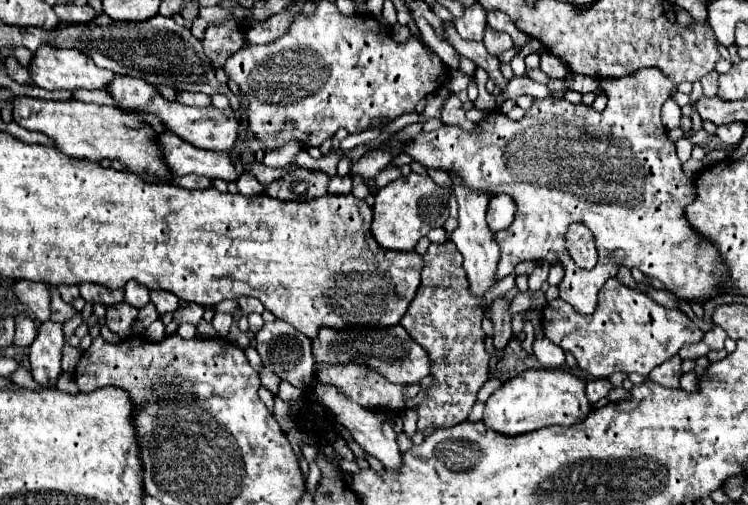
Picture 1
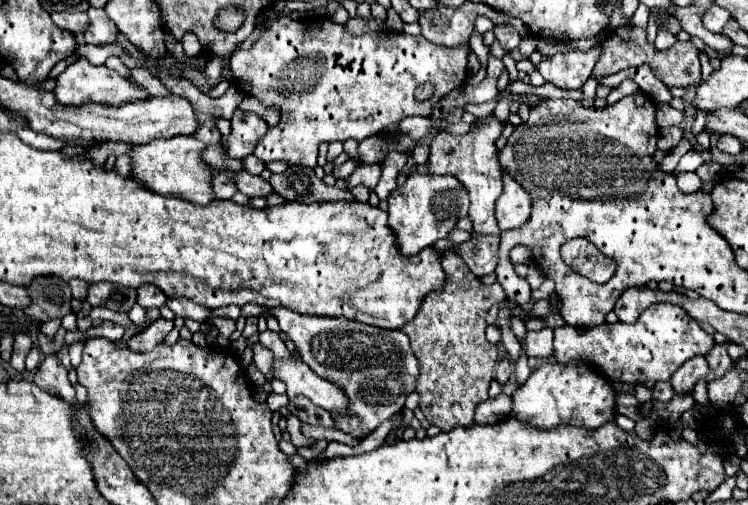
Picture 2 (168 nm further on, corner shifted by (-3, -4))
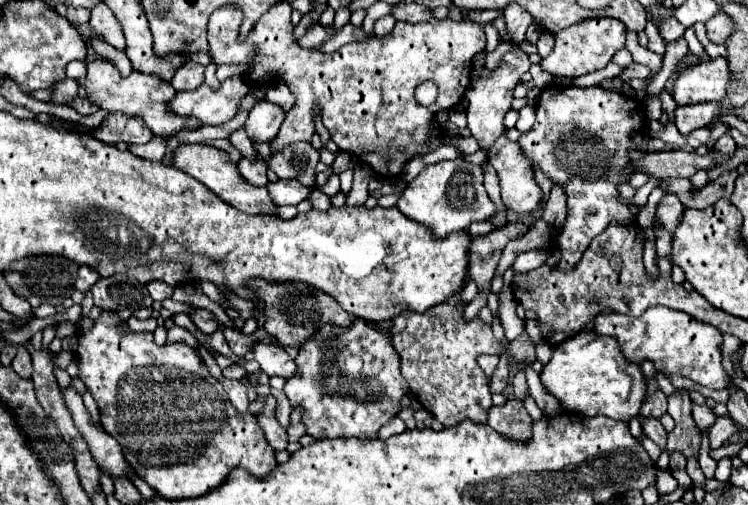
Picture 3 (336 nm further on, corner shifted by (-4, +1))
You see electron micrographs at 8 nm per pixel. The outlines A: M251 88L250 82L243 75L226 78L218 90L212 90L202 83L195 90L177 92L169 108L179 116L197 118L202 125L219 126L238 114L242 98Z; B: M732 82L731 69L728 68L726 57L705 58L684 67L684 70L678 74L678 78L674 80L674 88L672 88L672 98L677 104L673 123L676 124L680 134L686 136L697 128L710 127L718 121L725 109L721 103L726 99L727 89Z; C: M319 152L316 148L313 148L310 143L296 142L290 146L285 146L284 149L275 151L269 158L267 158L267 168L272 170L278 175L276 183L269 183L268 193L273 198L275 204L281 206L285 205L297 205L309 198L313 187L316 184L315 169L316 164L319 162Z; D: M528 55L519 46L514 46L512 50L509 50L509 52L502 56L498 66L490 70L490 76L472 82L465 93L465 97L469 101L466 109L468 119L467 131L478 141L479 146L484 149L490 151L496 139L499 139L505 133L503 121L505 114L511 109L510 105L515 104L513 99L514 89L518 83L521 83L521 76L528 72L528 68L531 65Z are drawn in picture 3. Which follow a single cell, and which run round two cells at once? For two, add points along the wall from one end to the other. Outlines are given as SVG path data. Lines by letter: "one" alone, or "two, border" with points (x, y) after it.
A: one
B: two, border (721, 102), (719, 100), (703, 101), (677, 106)
C: two, border (280, 179), (292, 178), (305, 186), (312, 187)
D: one

